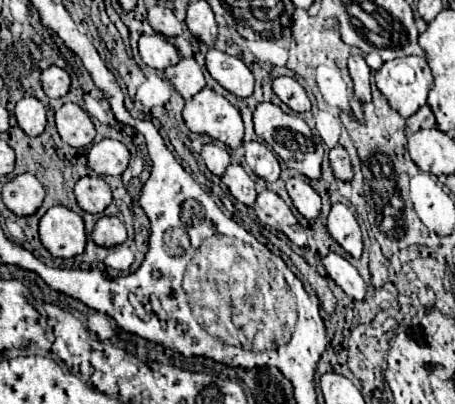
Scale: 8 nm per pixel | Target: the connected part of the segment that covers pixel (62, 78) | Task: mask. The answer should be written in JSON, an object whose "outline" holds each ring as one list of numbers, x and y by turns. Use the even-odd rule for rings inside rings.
{"outline":[[56,65,44,69,40,75,40,81,48,97,64,97,70,89,70,75]]}

